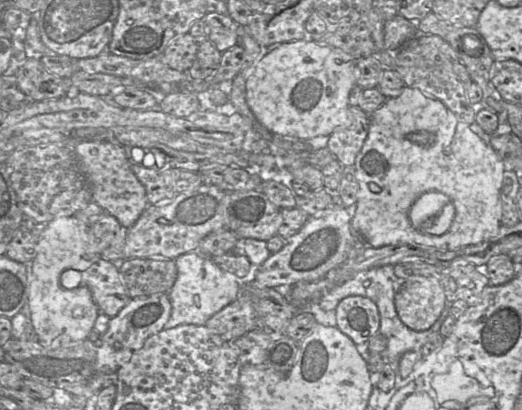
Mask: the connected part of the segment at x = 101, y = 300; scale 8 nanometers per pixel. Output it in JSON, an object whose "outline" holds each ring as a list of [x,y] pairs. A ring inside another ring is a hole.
{"outline":[[[100,258],[82,272],[81,285],[87,286],[101,313],[116,316],[130,301],[118,263]]]}

